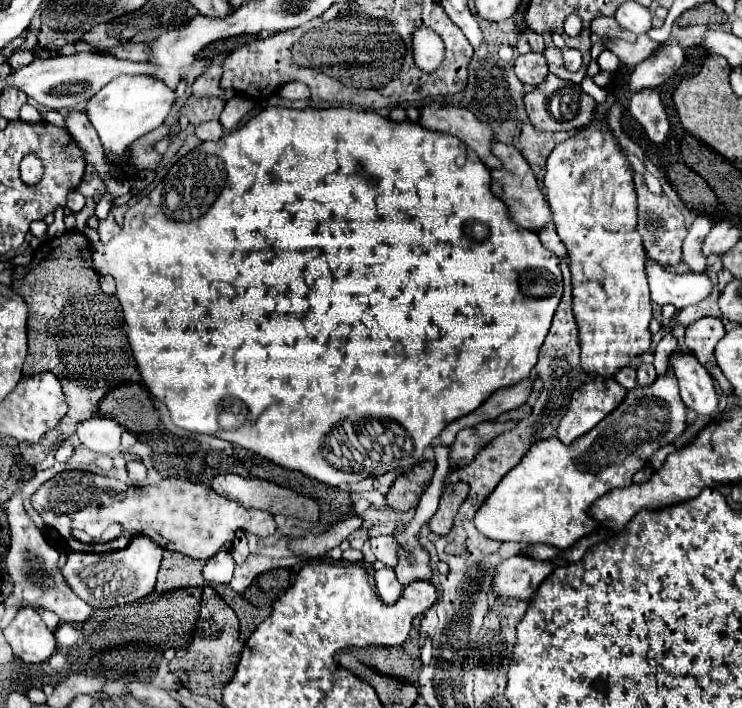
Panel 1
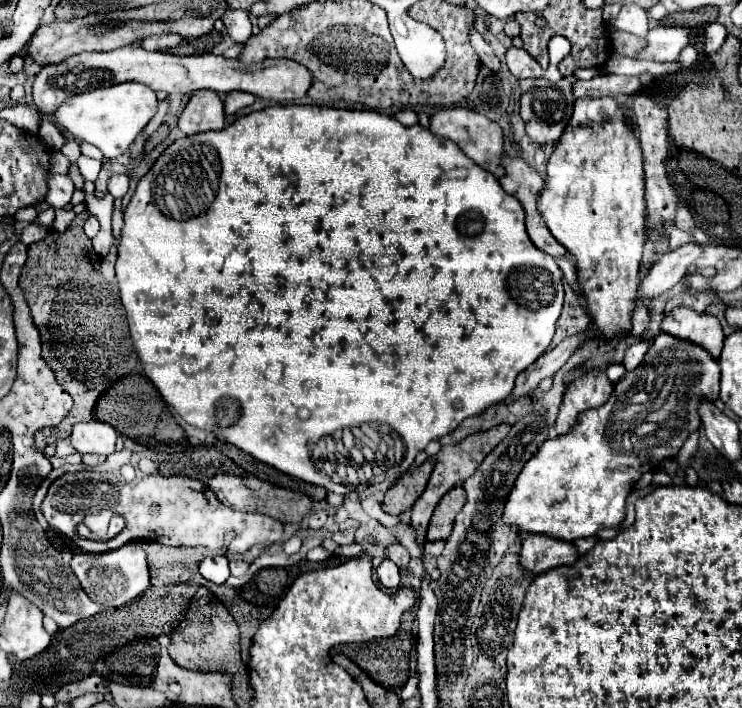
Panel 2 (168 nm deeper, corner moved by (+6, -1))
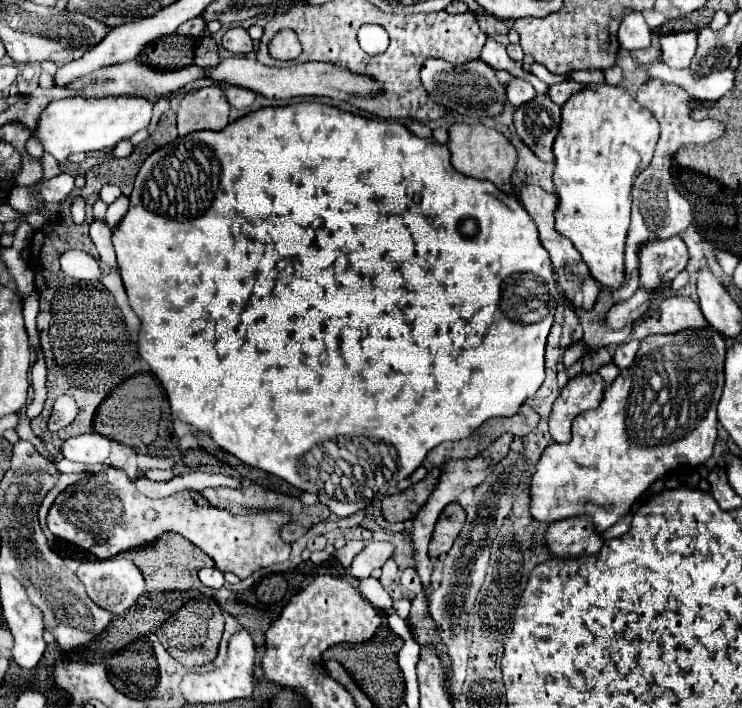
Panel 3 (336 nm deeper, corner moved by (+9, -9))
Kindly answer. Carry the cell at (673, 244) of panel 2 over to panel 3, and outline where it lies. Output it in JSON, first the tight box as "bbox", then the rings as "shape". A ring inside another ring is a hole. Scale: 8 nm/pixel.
{"bbox":[640,237,688,289],"shape":[[[680,237],[646,243],[640,251],[640,287],[654,289],[662,281],[672,281],[688,263],[688,249]]]}

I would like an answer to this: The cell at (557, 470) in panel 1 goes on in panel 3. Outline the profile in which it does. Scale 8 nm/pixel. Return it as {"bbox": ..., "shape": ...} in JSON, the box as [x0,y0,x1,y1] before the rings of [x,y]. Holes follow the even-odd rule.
{"bbox":[530,329,726,533],"shape":[[[702,329],[702,331],[680,331],[678,335],[648,335],[646,339],[640,341],[640,349],[638,349],[638,355],[634,359],[634,365],[630,369],[624,369],[616,381],[606,389],[604,393],[604,399],[600,403],[598,409],[590,409],[590,411],[584,411],[582,415],[578,415],[572,423],[572,441],[566,443],[566,445],[560,445],[560,443],[552,443],[546,447],[546,451],[542,453],[538,465],[536,465],[536,471],[532,475],[532,481],[530,481],[530,495],[532,495],[532,503],[530,503],[530,517],[534,521],[540,521],[540,523],[556,523],[556,521],[562,521],[562,519],[570,519],[570,517],[580,517],[580,515],[588,515],[592,519],[592,525],[598,533],[604,533],[606,529],[610,529],[620,517],[624,517],[630,507],[634,505],[634,501],[658,479],[662,477],[664,473],[672,473],[672,471],[678,471],[682,467],[696,467],[700,463],[704,463],[710,455],[712,455],[712,447],[714,447],[714,441],[716,441],[716,405],[718,405],[718,399],[722,395],[722,387],[724,387],[724,355],[726,355],[726,343],[724,343],[724,337],[714,331],[714,329]]]}

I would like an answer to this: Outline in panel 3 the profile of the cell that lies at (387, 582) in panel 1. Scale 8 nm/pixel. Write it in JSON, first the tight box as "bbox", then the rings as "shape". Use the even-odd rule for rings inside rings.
{"bbox":[380,559,398,587],"shape":[[[390,559],[390,561],[386,561],[384,567],[382,567],[380,583],[382,583],[382,587],[388,587],[388,585],[394,583],[396,579],[398,579],[398,567],[396,567],[396,563]]]}

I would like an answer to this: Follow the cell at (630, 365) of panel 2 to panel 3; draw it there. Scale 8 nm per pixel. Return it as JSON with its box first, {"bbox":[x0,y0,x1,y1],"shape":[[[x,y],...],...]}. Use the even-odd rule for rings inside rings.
{"bbox":[614,341,640,369],"shape":[[[628,341],[628,343],[622,343],[618,345],[616,349],[616,355],[614,355],[614,365],[618,369],[626,369],[632,365],[634,357],[636,357],[636,351],[640,347],[640,341]]]}

